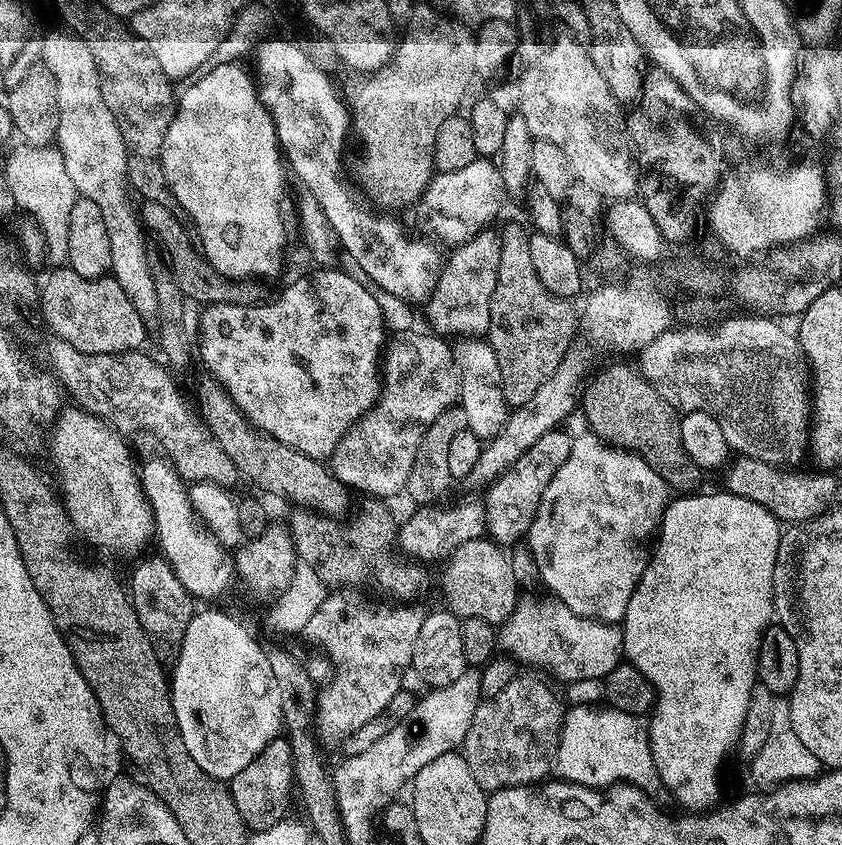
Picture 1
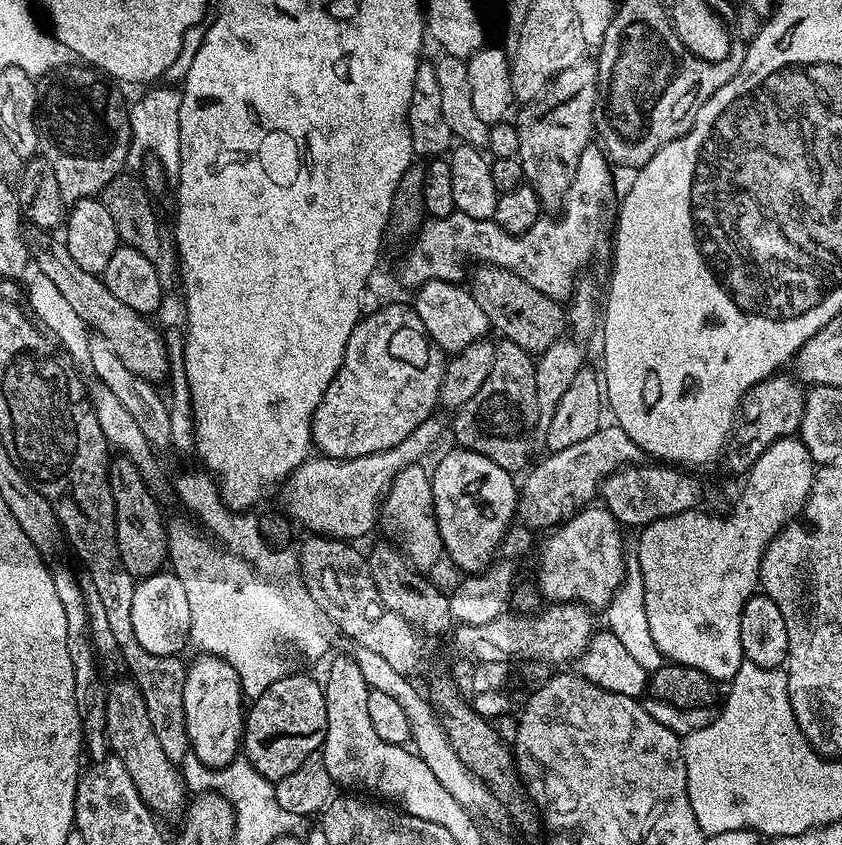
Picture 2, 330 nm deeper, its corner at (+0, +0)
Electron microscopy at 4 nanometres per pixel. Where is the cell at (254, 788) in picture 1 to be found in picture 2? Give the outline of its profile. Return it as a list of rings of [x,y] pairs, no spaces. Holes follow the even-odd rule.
[[[300,672],[285,674],[275,677],[268,689],[251,701],[244,717],[242,752],[262,778],[277,782],[294,773],[310,754],[323,749],[327,729],[323,683]]]

